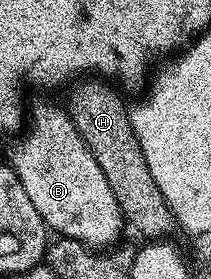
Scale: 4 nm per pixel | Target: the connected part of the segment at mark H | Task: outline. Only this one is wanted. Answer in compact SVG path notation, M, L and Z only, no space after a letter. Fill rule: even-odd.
M92 79L77 80L80 82L68 93L66 108L70 119L94 159L98 159L98 167L102 167L102 175L106 175L114 199L118 199L125 222L133 225L144 239L167 238L174 229L174 218L166 199L162 199L162 191L158 191L158 183L154 183L154 175L150 175L150 167L146 167L146 155L142 155L138 135L134 135L129 106L124 106L107 80L88 80Z

